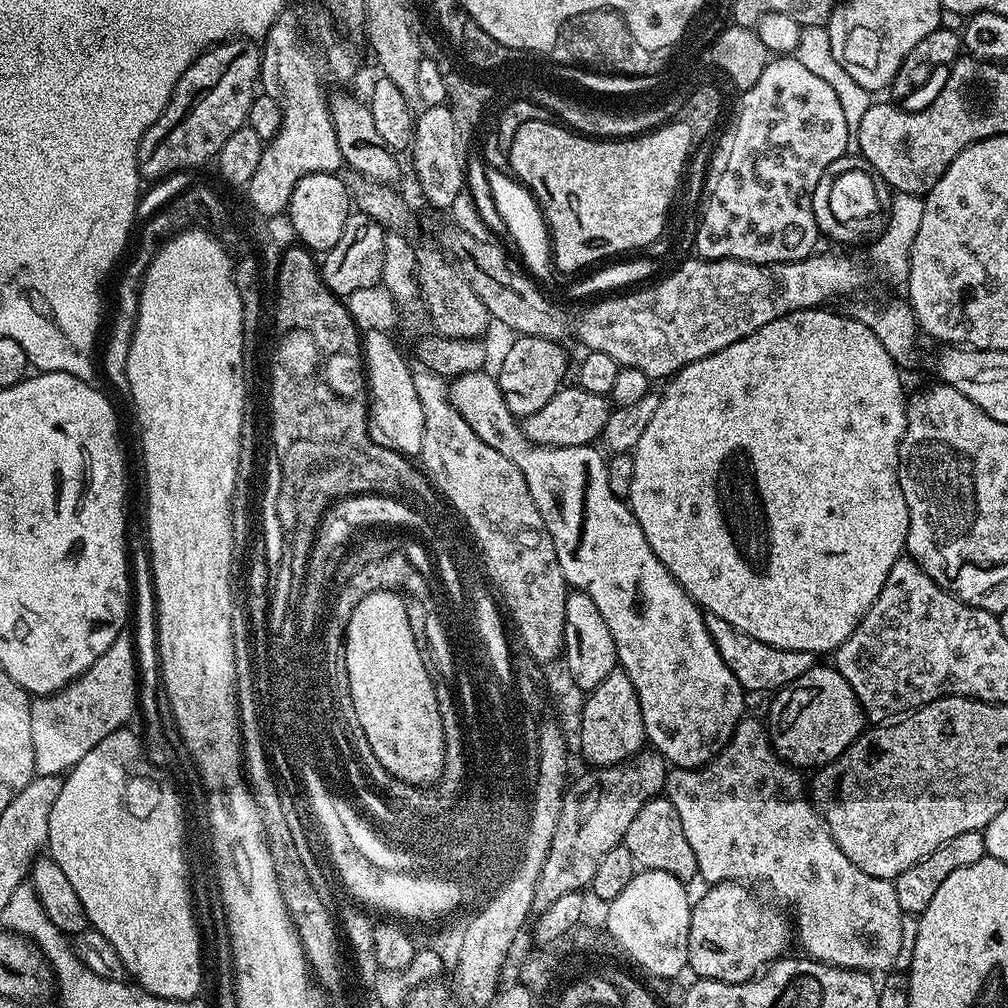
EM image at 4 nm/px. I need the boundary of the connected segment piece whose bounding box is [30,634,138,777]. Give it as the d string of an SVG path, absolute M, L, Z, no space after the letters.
M122 634L78 679L70 681L59 692L32 700L30 738L34 742L36 775L63 777L106 734L125 727L137 708L136 645L131 635Z

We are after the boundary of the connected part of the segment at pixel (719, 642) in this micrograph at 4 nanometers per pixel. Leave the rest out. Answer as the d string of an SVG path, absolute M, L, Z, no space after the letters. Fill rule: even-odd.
M705 615L704 621L709 634L712 635L714 646L718 646L718 654L722 654L722 662L726 662L726 666L730 666L734 678L738 678L745 693L775 693L777 690L794 683L802 674L806 674L806 670L817 667L817 657L811 652L782 650L770 646L766 642L758 642L758 638L750 638L750 634L730 626L730 622L722 622L722 618L717 616Z

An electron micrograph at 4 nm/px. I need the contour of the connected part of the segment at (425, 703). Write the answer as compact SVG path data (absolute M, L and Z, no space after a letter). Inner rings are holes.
M376 591L370 594L368 599L363 600L354 607L354 612L350 615L352 633L350 633L350 666L352 668L352 692L358 698L361 707L361 719L366 721L366 727L370 736L368 739L378 749L378 756L384 760L388 768L392 768L392 773L405 778L430 778L434 775L434 770L440 769L440 749L445 746L442 718L439 717L438 702L435 701L435 683L433 677L428 675L426 666L423 665L423 658L414 638L414 633L410 628L410 618L407 617L407 603L405 597L399 592Z

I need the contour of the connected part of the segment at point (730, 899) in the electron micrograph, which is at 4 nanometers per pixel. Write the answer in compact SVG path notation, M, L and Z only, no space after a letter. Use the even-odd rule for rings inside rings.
M735 882L714 884L707 891L700 901L692 904L688 935L688 968L696 971L697 977L741 984L767 968L772 961L785 955L784 947L787 946L788 940L784 937L784 928L780 925L779 918L766 905L759 904L756 900L740 900L742 888Z

